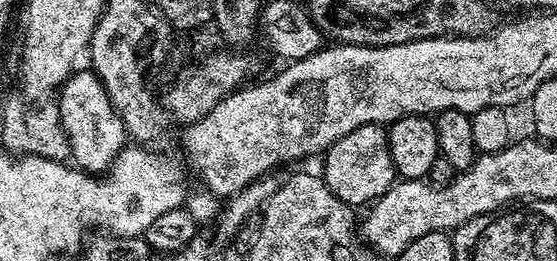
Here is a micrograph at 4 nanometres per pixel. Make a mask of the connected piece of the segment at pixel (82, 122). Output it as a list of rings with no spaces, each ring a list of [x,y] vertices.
[[[76,71],[67,77],[62,88],[58,89],[57,103],[61,114],[61,126],[69,138],[70,159],[74,167],[88,174],[103,174],[114,165],[129,137],[126,128],[123,127],[122,118],[115,112],[113,102],[109,102],[105,86],[96,78],[94,71],[86,71]]]

